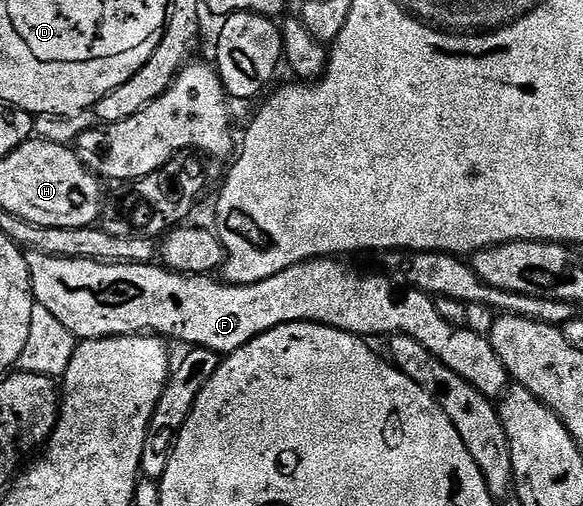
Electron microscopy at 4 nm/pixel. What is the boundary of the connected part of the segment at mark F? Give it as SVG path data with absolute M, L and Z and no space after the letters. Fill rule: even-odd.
M27 250L25 252L26 260L28 261L28 269L30 270L30 280L32 281L32 289L34 290L34 302L44 305L44 309L48 309L48 313L52 313L58 320L73 333L74 338L81 341L83 339L111 339L117 335L144 335L147 333L157 333L162 337L169 337L171 340L179 339L182 343L190 343L191 348L203 347L209 351L218 352L219 356L225 357L233 353L236 349L240 349L244 345L248 345L248 341L252 341L257 335L268 333L272 329L276 329L285 323L322 323L325 327L335 327L341 331L347 331L359 337L371 337L370 335L383 335L389 337L392 335L407 335L412 337L412 341L420 341L420 345L424 345L424 349L428 349L428 353L432 353L432 357L436 357L436 361L444 361L444 365L448 365L448 369L452 369L452 373L456 373L460 377L464 377L464 381L468 381L468 385L472 385L476 389L480 389L480 393L484 393L491 401L497 400L499 397L506 394L508 384L511 382L511 377L506 371L504 361L500 361L500 357L496 357L496 349L492 349L489 338L485 334L477 335L476 332L470 331L469 326L457 327L456 325L448 325L448 321L444 321L444 317L440 317L440 313L436 309L434 299L431 296L424 294L423 291L413 289L401 289L397 291L388 280L382 275L361 275L358 271L353 271L350 267L345 267L344 264L338 263L337 258L323 257L320 259L307 259L305 263L297 263L288 269L284 269L280 273L276 273L272 277L268 277L264 281L256 281L252 285L236 285L235 283L227 283L219 281L217 278L210 275L181 275L179 271L172 271L165 265L157 265L153 262L148 263L102 263L99 259L69 259L68 257L52 257L45 255L39 251Z

